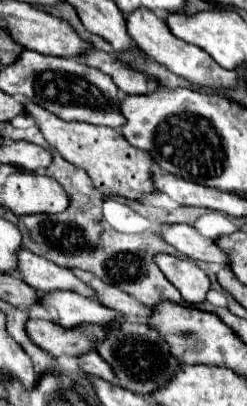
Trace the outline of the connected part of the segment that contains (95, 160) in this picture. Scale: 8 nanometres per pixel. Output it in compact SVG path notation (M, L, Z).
M28 104L26 112L38 122L38 128L42 130L48 144L58 150L70 164L82 168L104 196L140 200L142 196L156 192L152 182L152 176L156 174L156 162L152 162L152 156L146 150L136 150L130 146L128 140L122 138L120 130L108 126L92 126L86 122L66 122L36 104Z

